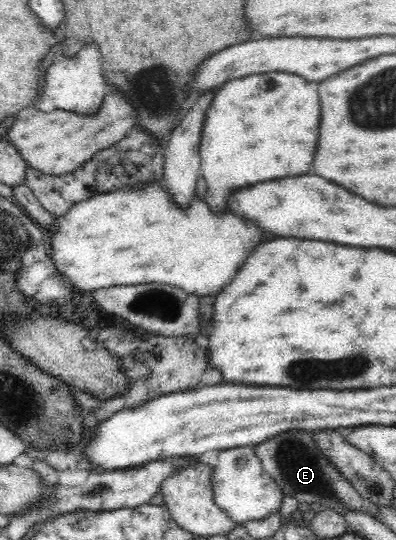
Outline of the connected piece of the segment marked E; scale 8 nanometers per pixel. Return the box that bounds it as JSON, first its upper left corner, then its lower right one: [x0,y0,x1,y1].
[253,430,379,519]

